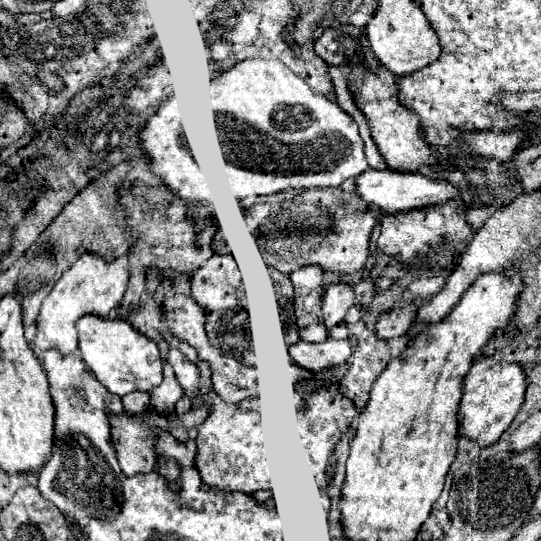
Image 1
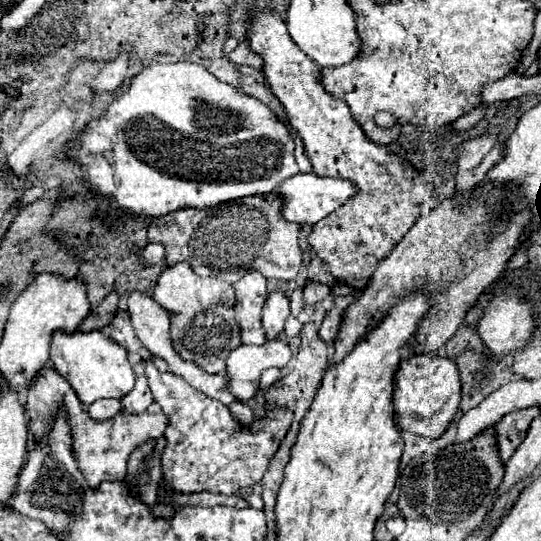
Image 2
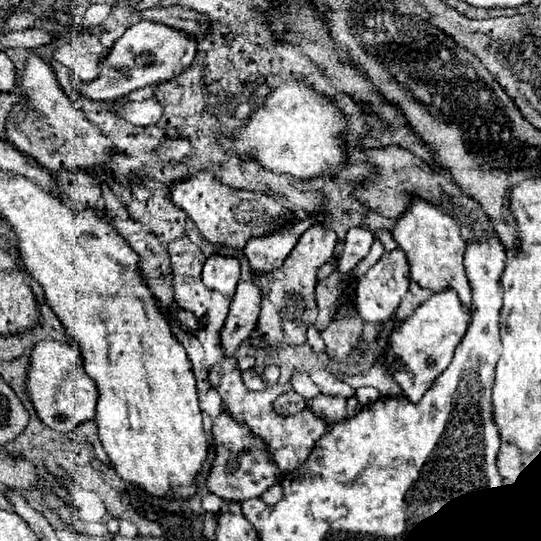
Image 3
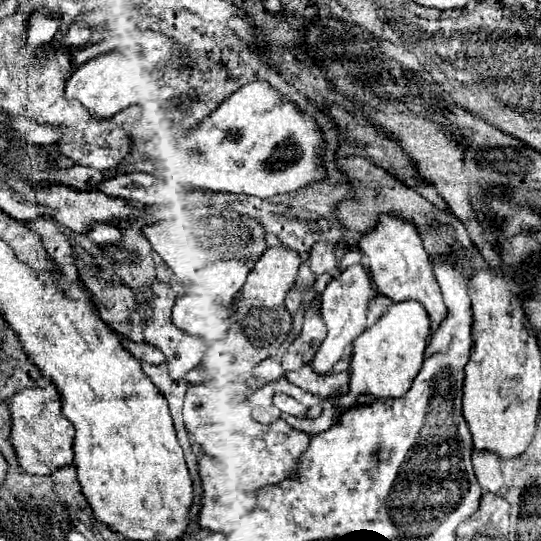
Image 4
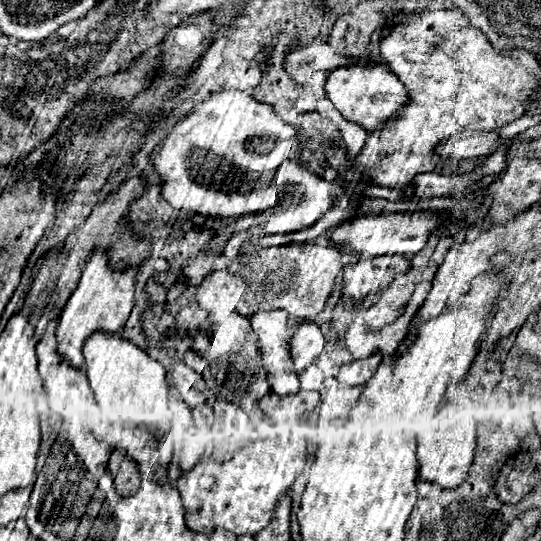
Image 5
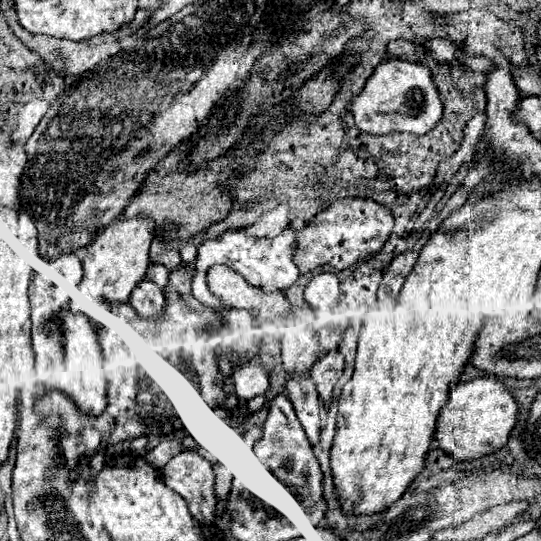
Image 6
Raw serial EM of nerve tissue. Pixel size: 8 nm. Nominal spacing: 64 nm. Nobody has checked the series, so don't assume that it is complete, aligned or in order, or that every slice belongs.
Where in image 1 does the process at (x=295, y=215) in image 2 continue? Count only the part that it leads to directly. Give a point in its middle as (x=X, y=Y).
(x=395, y=192)

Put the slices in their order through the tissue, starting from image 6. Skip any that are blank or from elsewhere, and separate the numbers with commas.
6, 3, 4, 5, 1, 2

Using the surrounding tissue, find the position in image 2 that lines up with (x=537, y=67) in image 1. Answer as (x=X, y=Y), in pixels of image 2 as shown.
(x=471, y=57)

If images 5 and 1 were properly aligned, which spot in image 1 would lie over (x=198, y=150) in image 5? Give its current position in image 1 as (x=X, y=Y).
(x=230, y=124)

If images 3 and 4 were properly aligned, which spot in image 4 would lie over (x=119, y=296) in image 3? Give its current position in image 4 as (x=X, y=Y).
(x=89, y=337)

